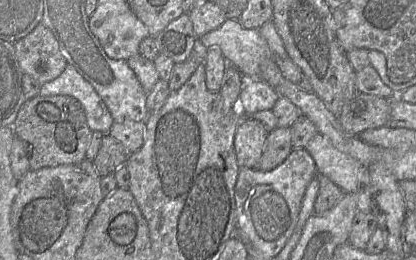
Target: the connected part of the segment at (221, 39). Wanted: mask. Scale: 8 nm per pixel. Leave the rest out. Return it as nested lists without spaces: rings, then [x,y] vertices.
[[[227,19],[220,27],[198,38],[204,49],[219,47],[223,56],[236,67],[244,78],[260,79],[260,63],[266,57],[275,57],[258,29],[246,29],[238,19]]]

